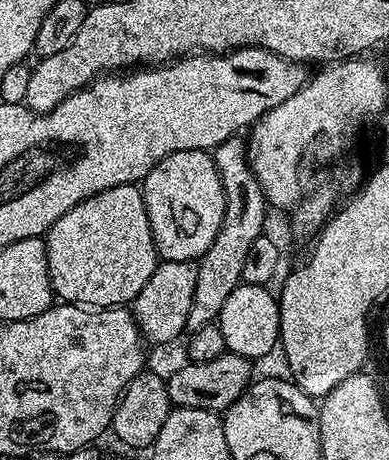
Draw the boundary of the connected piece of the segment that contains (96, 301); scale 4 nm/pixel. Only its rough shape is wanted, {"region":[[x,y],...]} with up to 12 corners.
{"region":[[138,184],[45,235],[52,294],[130,306],[157,264]]}

